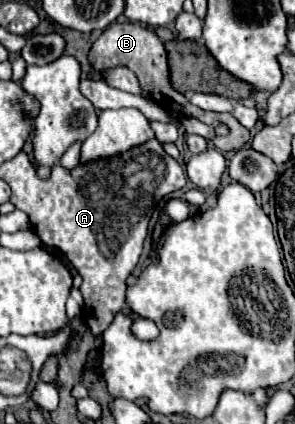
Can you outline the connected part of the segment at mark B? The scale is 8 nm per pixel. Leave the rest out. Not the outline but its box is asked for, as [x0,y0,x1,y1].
[90,23,250,153]

